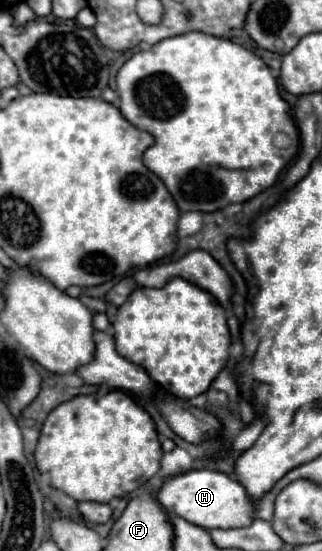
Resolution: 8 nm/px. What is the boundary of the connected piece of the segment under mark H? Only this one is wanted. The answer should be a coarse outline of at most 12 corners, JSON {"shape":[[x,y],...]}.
{"shape":[[224,472],[168,478],[156,500],[204,530],[254,518],[244,486]]}

